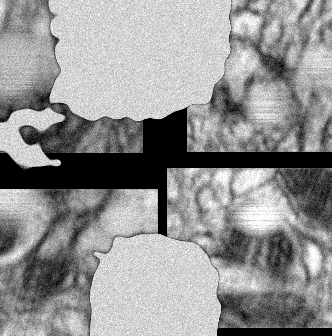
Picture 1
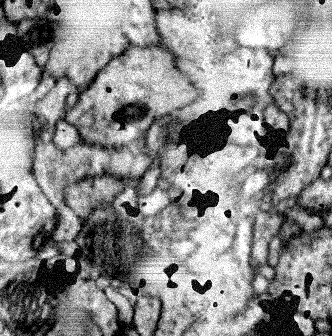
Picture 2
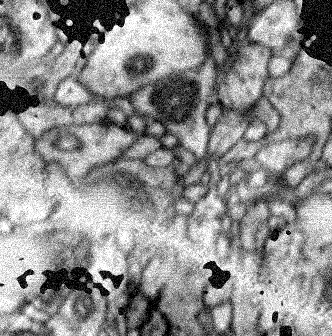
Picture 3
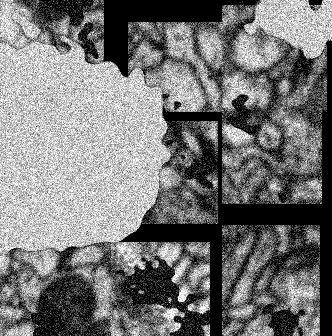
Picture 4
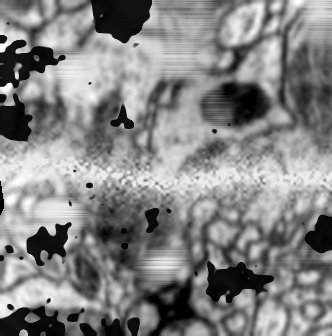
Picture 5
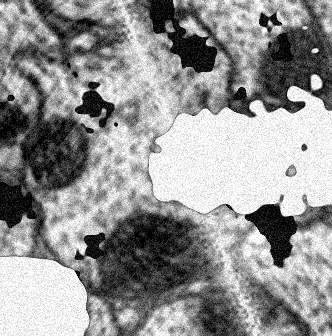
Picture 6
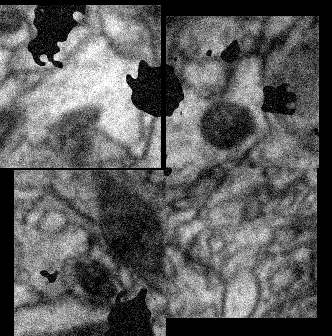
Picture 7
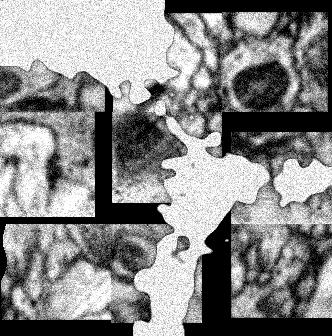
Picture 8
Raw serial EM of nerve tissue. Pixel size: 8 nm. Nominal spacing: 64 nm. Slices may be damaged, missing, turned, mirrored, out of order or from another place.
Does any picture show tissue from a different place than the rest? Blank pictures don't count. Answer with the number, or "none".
6

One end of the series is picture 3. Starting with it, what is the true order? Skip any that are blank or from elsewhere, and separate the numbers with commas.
3, 2, 4, 8, 1, 5, 7

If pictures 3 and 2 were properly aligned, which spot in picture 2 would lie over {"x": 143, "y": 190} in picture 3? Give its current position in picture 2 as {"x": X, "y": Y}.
{"x": 142, "y": 240}

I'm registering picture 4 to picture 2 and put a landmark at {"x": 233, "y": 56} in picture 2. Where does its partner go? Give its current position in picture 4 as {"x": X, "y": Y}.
{"x": 232, "y": 78}

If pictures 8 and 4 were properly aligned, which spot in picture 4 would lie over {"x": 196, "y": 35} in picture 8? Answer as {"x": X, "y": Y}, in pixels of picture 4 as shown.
{"x": 199, "y": 74}

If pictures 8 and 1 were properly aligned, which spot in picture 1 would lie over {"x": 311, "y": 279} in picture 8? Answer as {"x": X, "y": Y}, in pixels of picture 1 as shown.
{"x": 285, "y": 113}

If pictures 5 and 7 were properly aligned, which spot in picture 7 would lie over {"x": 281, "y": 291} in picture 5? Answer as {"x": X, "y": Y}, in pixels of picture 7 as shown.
{"x": 250, "y": 269}

